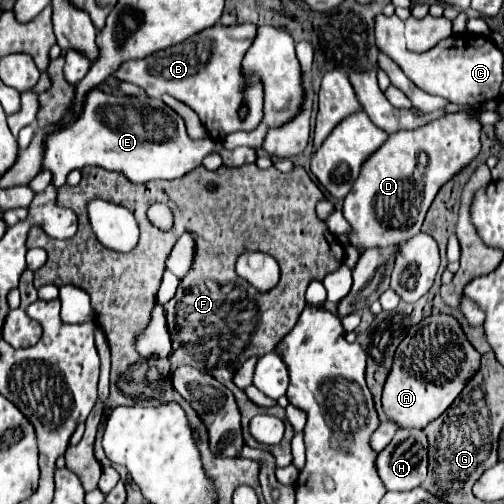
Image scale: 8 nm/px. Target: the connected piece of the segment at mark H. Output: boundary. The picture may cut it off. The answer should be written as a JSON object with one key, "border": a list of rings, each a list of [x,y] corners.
{"border":[[[398,429],[390,445],[378,453],[378,475],[388,491],[420,487],[428,473],[428,439],[422,429]]]}

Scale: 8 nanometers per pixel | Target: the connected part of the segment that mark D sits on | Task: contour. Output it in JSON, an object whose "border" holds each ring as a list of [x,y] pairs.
{"border":[[[456,111],[414,131],[392,133],[384,147],[362,167],[360,177],[344,199],[344,217],[352,225],[350,243],[366,249],[388,247],[420,233],[426,211],[440,187],[464,171],[480,153],[480,131],[482,125],[476,111]]]}

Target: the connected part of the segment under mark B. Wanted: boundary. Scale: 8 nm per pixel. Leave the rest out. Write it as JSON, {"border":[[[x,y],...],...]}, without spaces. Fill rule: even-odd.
{"border":[[[252,23],[234,25],[234,27],[216,25],[186,39],[180,45],[152,53],[146,59],[124,61],[112,73],[112,77],[146,89],[148,97],[162,97],[164,93],[176,97],[178,101],[186,103],[200,115],[202,123],[206,125],[214,141],[222,141],[226,135],[234,131],[256,129],[256,125],[262,119],[264,91],[260,83],[252,83],[246,91],[242,91],[242,71],[240,71],[240,63],[248,47],[252,45],[254,35],[256,35],[256,25]],[[244,101],[248,103],[250,113],[246,119],[240,119],[238,109]]]}

